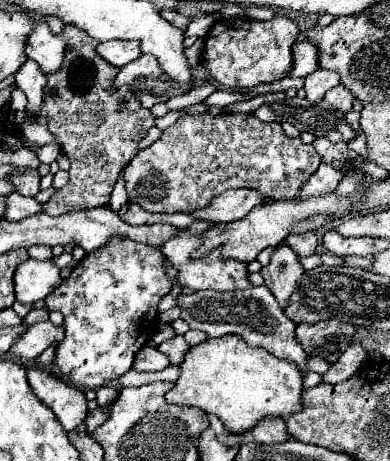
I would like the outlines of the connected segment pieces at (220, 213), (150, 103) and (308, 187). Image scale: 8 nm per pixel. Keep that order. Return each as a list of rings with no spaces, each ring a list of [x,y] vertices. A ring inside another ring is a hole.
[[[228,189],[216,195],[204,209],[194,209],[190,215],[208,223],[230,223],[248,215],[256,205],[262,205],[262,195],[250,189]]]
[[[142,55],[142,59],[136,59],[134,63],[122,67],[120,75],[116,75],[114,79],[114,85],[130,85],[130,89],[146,109],[154,107],[156,103],[166,103],[168,99],[184,95],[188,91],[186,87],[180,87],[176,81],[164,75],[154,55]]]
[[[320,165],[318,171],[300,187],[300,191],[296,193],[294,199],[310,199],[310,197],[322,197],[328,195],[336,189],[338,181],[342,179],[342,175],[338,175],[338,171],[334,171],[334,167],[330,165]]]

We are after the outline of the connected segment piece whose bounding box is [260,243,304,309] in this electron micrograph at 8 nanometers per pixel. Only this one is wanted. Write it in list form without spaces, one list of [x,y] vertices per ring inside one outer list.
[[[282,243],[274,249],[272,259],[266,267],[260,269],[264,277],[264,285],[270,287],[278,303],[282,303],[282,309],[286,307],[286,297],[292,295],[294,287],[298,285],[298,279],[302,279],[304,267],[298,259],[298,255],[290,249],[290,245]]]

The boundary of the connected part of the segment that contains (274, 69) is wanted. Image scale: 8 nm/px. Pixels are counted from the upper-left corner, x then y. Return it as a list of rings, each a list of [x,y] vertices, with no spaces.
[[[274,17],[270,21],[222,19],[216,21],[206,35],[202,65],[218,83],[232,89],[272,83],[284,79],[292,69],[292,45],[298,33],[298,25],[288,17]]]

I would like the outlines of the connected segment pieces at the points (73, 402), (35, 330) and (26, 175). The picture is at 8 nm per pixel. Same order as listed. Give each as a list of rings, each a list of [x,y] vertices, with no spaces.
[[[38,367],[26,369],[26,377],[28,377],[28,383],[30,383],[32,391],[58,417],[64,431],[76,429],[86,419],[88,409],[86,409],[84,391],[64,383],[62,379],[54,377],[48,371],[42,371]]]
[[[52,321],[36,323],[26,329],[26,335],[14,343],[14,349],[10,353],[22,361],[36,359],[44,349],[48,349],[54,343],[62,343],[64,339],[64,325],[54,325]]]
[[[22,169],[22,173],[16,173],[14,177],[10,177],[10,181],[26,197],[34,197],[40,191],[40,175],[38,175],[38,169]]]

